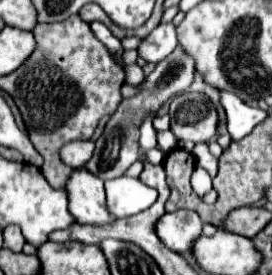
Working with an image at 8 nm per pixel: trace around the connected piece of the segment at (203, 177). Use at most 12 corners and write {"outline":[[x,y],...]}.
{"outline":[[204,168],[192,174],[192,188],[204,196],[212,188],[212,178]]}

